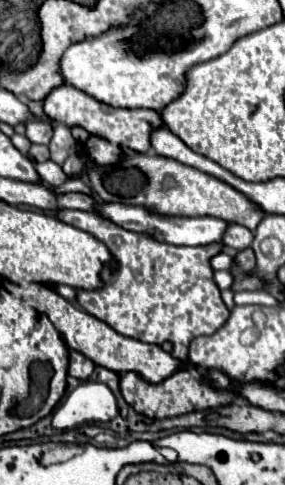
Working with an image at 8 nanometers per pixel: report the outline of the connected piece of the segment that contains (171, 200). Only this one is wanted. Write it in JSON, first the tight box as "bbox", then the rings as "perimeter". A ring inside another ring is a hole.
{"bbox":[88,151,264,231],"perimeter":[[[122,151],[122,161],[110,167],[100,167],[88,163],[88,183],[102,203],[124,203],[144,207],[150,213],[166,217],[200,217],[212,215],[228,223],[238,223],[254,231],[262,221],[264,213],[248,201],[240,191],[228,183],[198,171],[194,167],[182,165],[178,161],[168,161],[160,155],[144,155],[136,151]]]}

